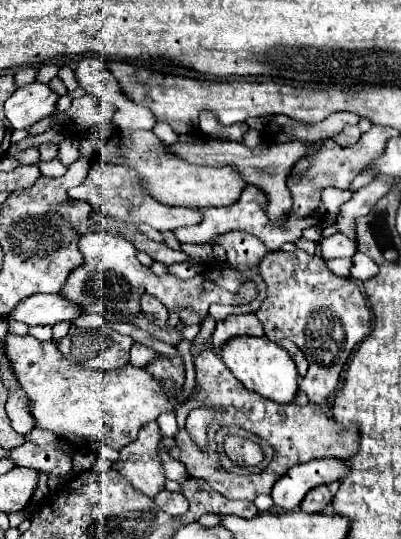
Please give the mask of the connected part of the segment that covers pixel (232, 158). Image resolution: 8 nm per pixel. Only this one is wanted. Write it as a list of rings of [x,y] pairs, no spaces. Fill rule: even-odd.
[[[204,138],[204,140],[194,140],[190,144],[182,144],[182,142],[176,142],[172,146],[168,146],[176,156],[188,160],[190,164],[198,164],[198,166],[232,166],[236,168],[244,182],[247,184],[253,184],[258,186],[260,190],[266,192],[268,196],[268,208],[266,208],[266,214],[270,218],[272,224],[284,224],[286,222],[286,214],[292,212],[292,198],[290,198],[290,192],[286,188],[286,176],[288,172],[292,170],[292,166],[302,158],[306,156],[308,152],[316,152],[316,144],[314,142],[304,142],[304,140],[292,140],[292,142],[284,142],[284,144],[268,144],[268,142],[262,142],[260,146],[256,148],[248,148],[240,142],[224,142],[224,140],[210,140],[210,138]]]

